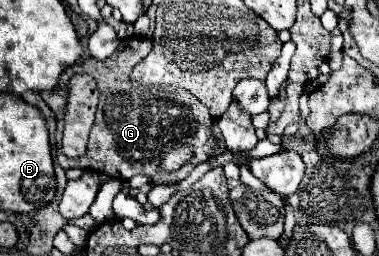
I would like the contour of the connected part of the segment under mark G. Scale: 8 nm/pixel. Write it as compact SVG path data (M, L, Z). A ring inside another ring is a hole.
M130 37L124 39L120 43L120 49L108 59L98 61L94 57L88 57L64 71L62 77L66 77L66 81L76 73L88 73L90 77L94 77L100 89L100 103L86 155L78 159L68 159L62 151L58 151L58 163L62 169L84 167L96 173L104 173L108 177L120 177L122 181L128 181L138 173L144 173L154 179L154 185L164 185L186 179L186 175L198 163L206 161L212 155L216 139L210 125L210 113L194 95L178 87L146 87L130 81L132 61L142 61L150 51L150 39ZM180 147L190 147L192 159L184 163L178 171L160 171L162 157Z

